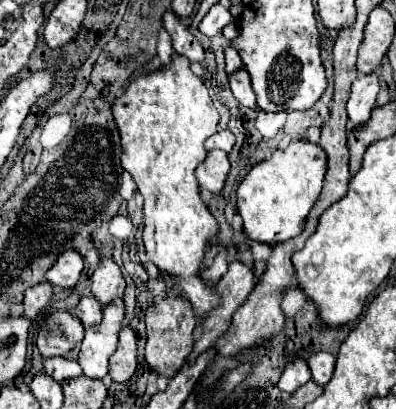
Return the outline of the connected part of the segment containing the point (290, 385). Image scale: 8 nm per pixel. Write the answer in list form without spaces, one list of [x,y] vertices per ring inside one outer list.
[[[294,359],[286,365],[280,381],[278,381],[278,387],[280,391],[286,391],[286,393],[294,393],[300,385],[304,385],[306,381],[310,379],[310,369],[308,369],[308,363],[304,359]]]

